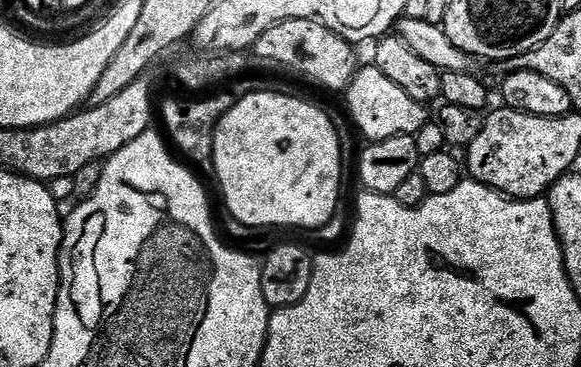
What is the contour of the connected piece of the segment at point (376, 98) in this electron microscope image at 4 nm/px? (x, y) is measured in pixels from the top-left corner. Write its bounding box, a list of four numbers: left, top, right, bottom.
[345,64,429,143]

